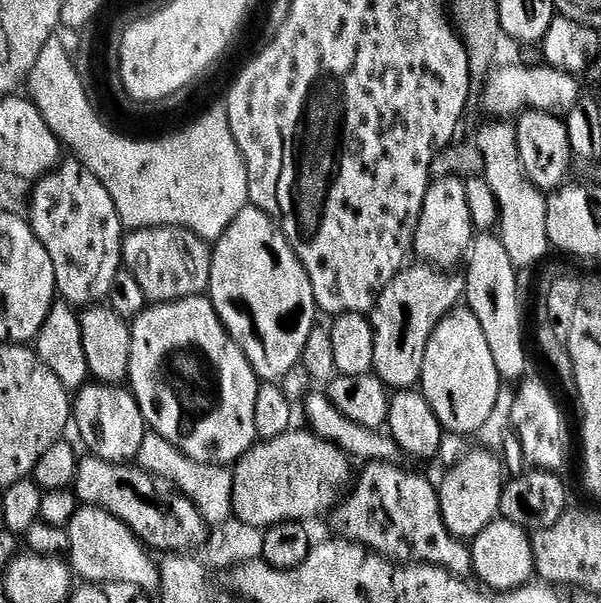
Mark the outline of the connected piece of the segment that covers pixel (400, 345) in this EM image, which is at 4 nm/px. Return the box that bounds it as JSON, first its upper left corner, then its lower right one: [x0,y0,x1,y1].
[369,263,467,391]

